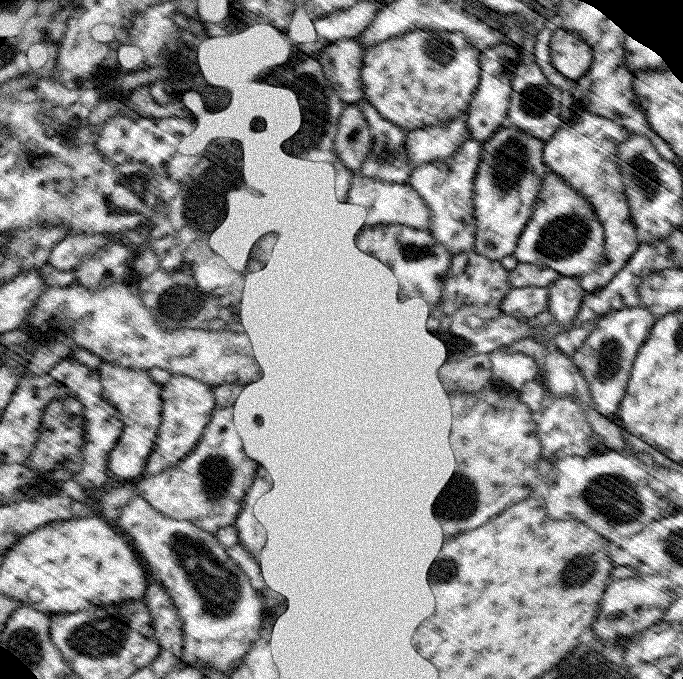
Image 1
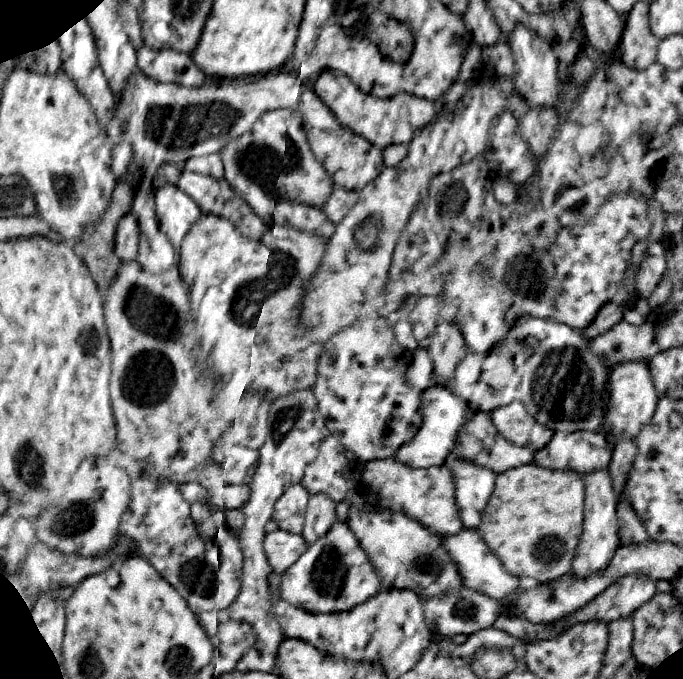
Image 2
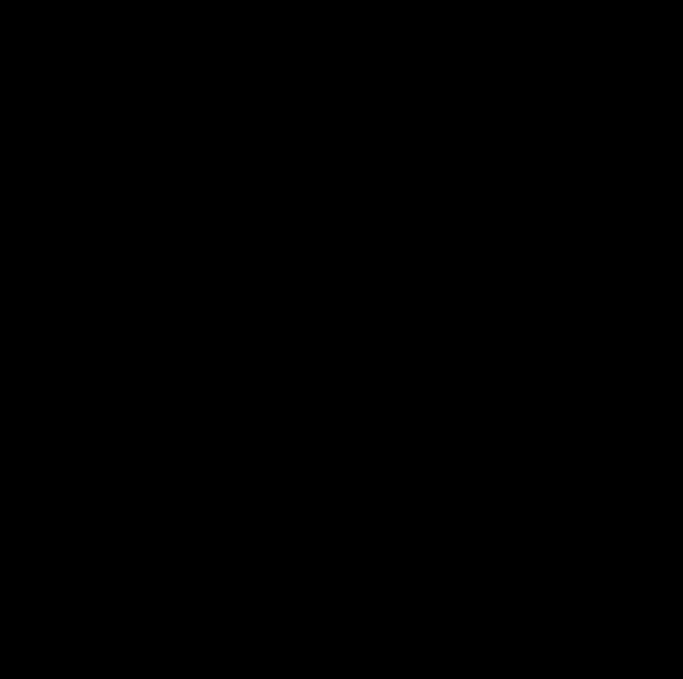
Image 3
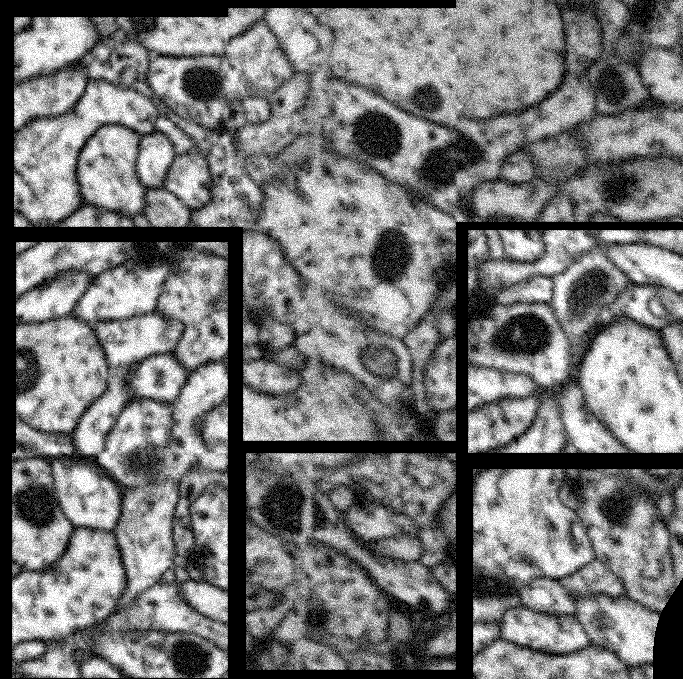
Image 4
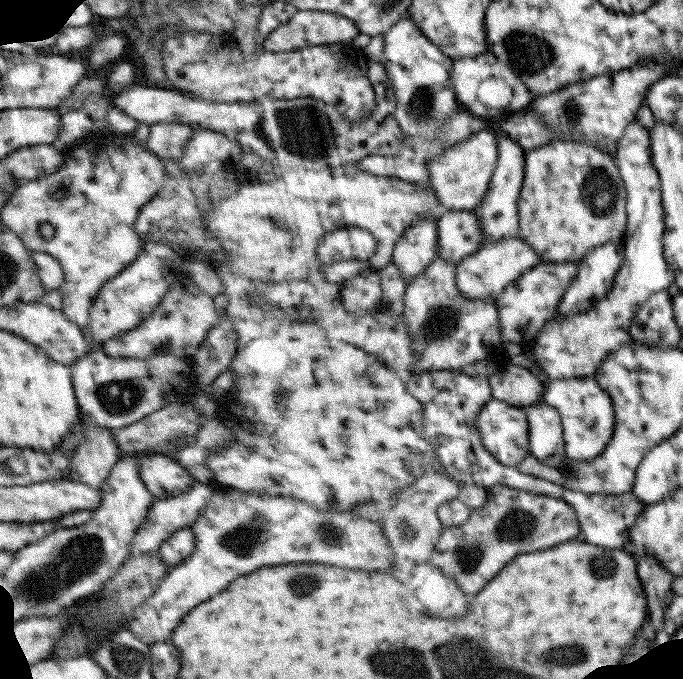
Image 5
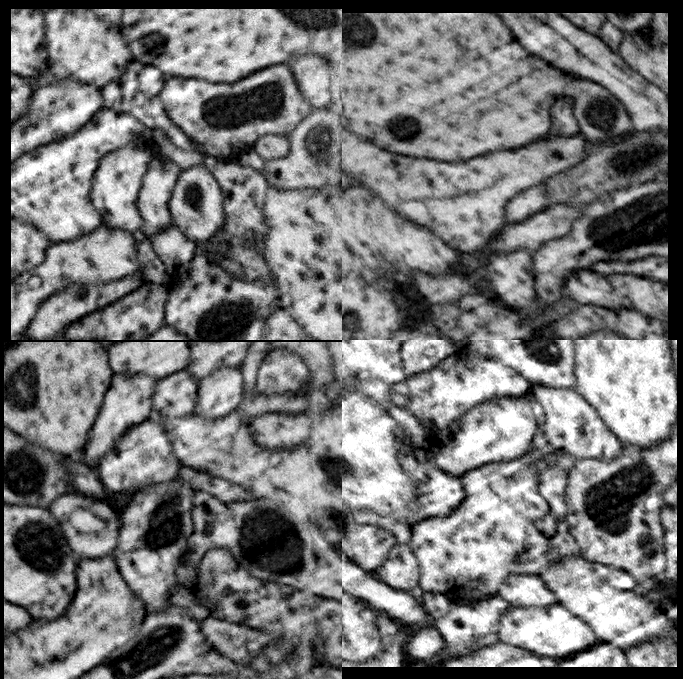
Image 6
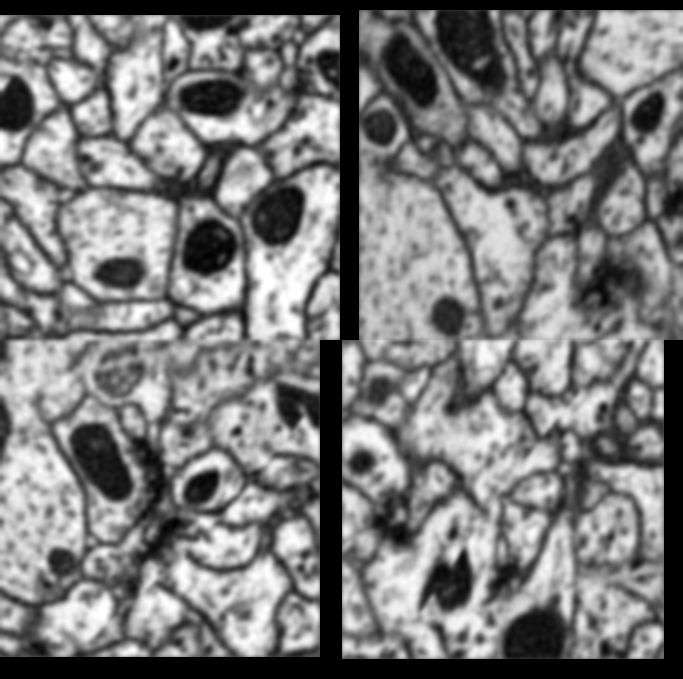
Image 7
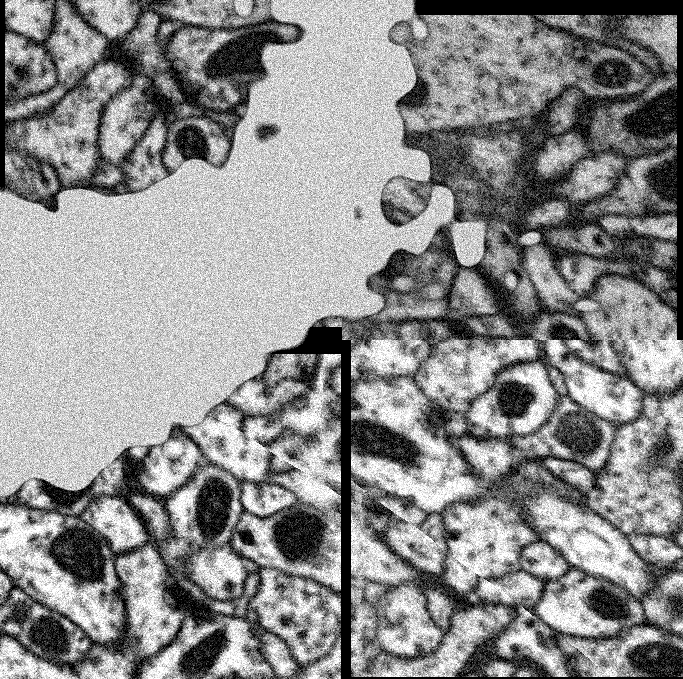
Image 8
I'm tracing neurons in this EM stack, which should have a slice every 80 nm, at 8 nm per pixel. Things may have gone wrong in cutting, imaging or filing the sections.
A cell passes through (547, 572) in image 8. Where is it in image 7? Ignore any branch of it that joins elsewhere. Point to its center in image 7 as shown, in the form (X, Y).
(511, 388)

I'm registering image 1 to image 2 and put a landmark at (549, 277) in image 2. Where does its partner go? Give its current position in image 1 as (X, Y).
(202, 180)

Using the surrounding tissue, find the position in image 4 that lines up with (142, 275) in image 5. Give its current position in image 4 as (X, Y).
(474, 439)

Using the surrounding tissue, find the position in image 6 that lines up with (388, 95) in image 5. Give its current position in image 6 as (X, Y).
(188, 554)

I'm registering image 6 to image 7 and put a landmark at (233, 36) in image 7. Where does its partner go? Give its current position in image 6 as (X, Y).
(223, 549)

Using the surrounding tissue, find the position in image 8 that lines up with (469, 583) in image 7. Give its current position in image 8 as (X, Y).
(357, 455)

